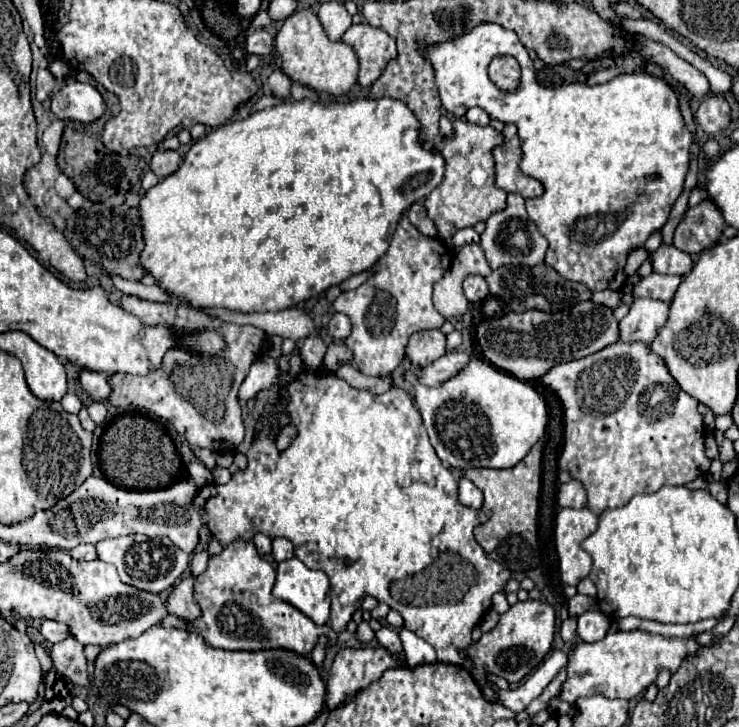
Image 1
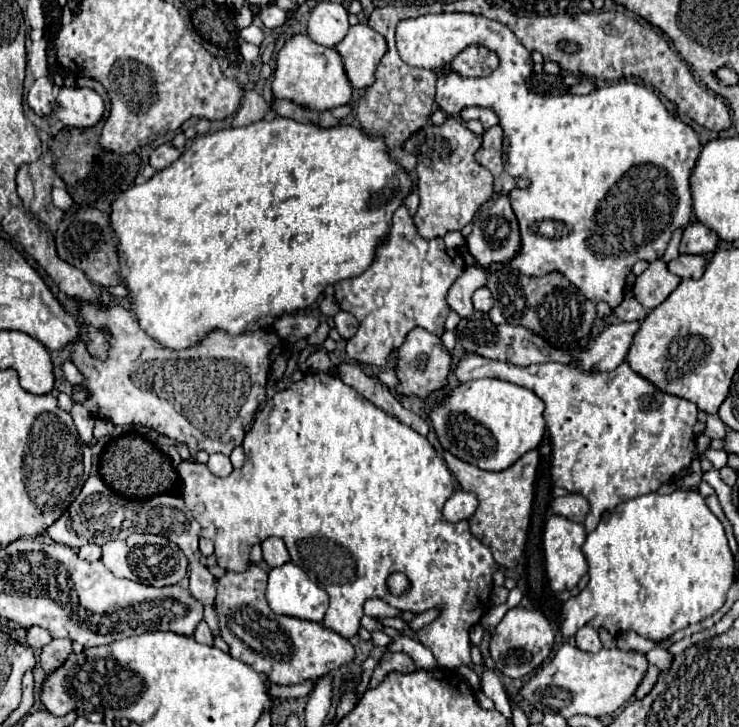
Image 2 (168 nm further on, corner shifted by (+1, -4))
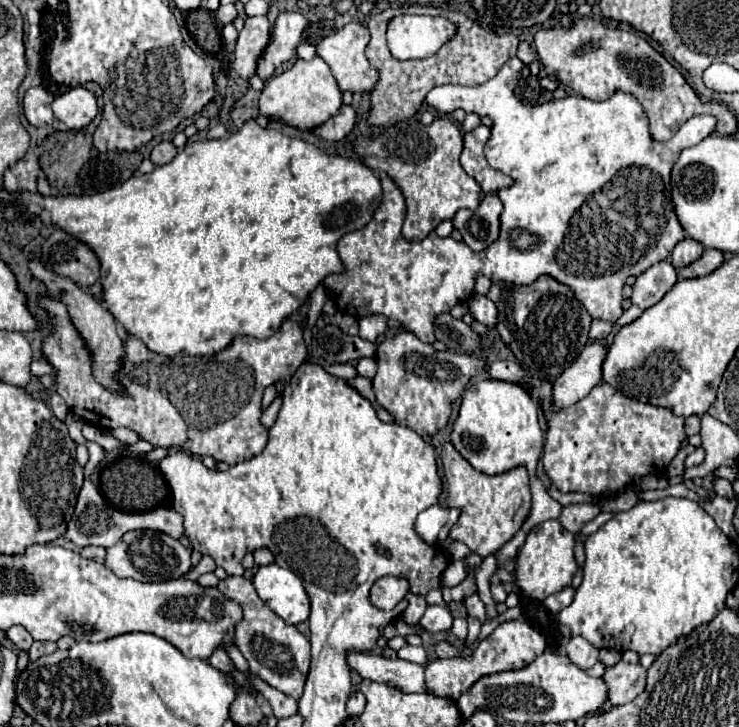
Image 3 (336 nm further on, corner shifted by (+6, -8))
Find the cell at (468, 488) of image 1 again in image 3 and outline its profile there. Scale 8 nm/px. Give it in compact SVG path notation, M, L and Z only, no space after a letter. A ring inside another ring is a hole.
M434 505L416 517L414 531L418 533L418 537L424 543L428 543L432 547L444 547L444 541L450 533L452 525L458 521L458 515L460 515L458 509Z

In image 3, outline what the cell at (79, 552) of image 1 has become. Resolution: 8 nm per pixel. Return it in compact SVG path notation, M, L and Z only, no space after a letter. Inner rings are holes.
M88 545L88 547L82 549L80 555L86 557L86 559L94 559L94 561L98 561L98 563L104 563L106 549L104 549L104 547L96 547L96 545Z

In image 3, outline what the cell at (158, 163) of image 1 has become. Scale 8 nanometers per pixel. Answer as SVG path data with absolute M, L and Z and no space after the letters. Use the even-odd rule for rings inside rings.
M162 141L152 149L150 159L154 165L164 165L164 163L170 163L176 157L176 153L178 149L172 145L172 141Z

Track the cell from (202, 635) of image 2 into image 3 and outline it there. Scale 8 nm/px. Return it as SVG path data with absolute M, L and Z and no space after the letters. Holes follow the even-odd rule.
M224 649L214 651L214 655L208 659L208 663L212 667L216 667L218 671L224 671L224 673L232 673L234 671L234 663L232 663L232 659L228 657L228 653Z

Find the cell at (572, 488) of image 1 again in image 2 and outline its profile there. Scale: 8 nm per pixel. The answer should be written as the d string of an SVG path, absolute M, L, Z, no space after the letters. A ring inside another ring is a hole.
M571 493L571 495L565 495L565 497L555 497L553 503L551 503L551 509L557 515L563 515L563 517L577 521L577 523L583 523L585 515L589 511L589 503L587 503L585 497Z

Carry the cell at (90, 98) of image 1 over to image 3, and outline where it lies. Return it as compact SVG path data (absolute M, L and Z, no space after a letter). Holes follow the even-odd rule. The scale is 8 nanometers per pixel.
M76 87L56 97L52 111L68 129L82 129L96 117L98 105L94 93L84 87Z

